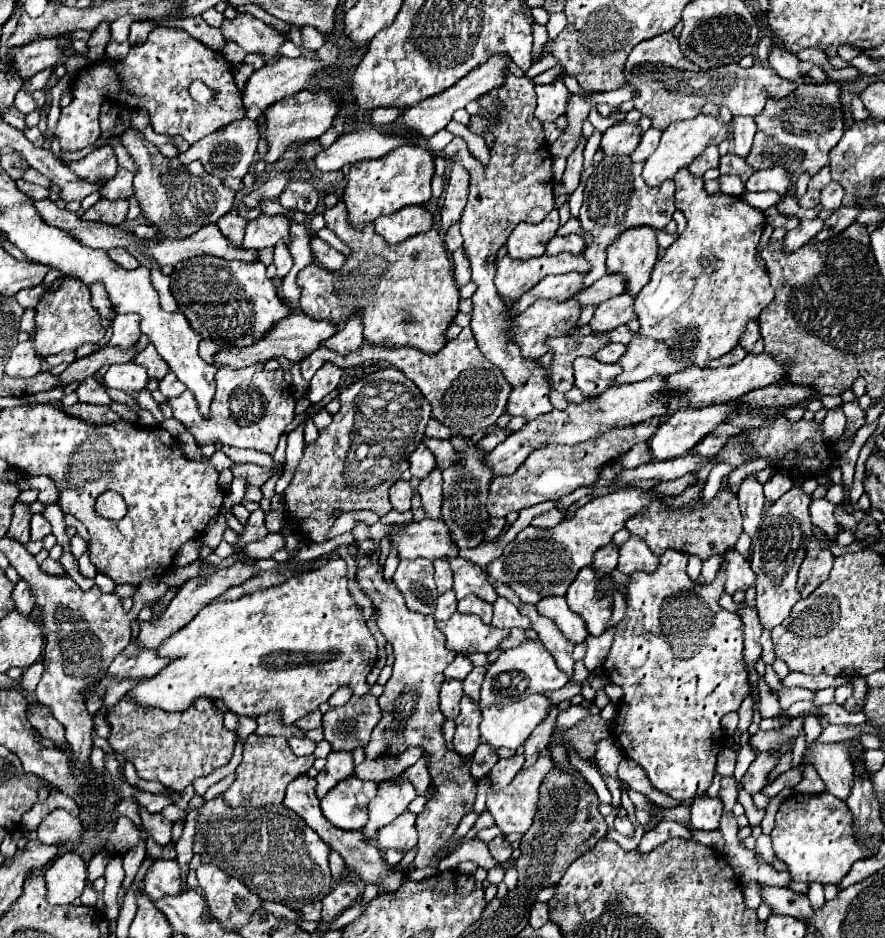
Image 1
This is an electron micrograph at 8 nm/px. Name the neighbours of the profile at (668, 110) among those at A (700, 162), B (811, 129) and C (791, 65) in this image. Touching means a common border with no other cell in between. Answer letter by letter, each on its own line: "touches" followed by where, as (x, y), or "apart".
A: apart
B: touches (776, 99)
C: touches (778, 74)

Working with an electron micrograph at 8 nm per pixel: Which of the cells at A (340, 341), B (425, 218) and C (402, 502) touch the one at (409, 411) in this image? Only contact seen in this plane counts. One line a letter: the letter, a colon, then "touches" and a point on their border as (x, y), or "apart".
A: apart
B: apart
C: touches (388, 492)

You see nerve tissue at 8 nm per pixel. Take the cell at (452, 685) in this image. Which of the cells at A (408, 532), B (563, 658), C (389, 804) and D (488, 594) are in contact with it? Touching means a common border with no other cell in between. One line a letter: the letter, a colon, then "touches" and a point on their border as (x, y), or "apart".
A: apart
B: apart
C: apart
D: apart

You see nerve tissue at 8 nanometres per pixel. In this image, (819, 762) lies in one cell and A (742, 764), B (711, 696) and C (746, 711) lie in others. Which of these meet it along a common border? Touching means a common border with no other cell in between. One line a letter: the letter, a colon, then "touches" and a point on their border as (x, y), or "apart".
A: apart
B: apart
C: apart

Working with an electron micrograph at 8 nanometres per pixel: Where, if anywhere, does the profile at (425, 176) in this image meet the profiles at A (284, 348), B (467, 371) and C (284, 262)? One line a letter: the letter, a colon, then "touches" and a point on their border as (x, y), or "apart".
A: apart
B: apart
C: apart

